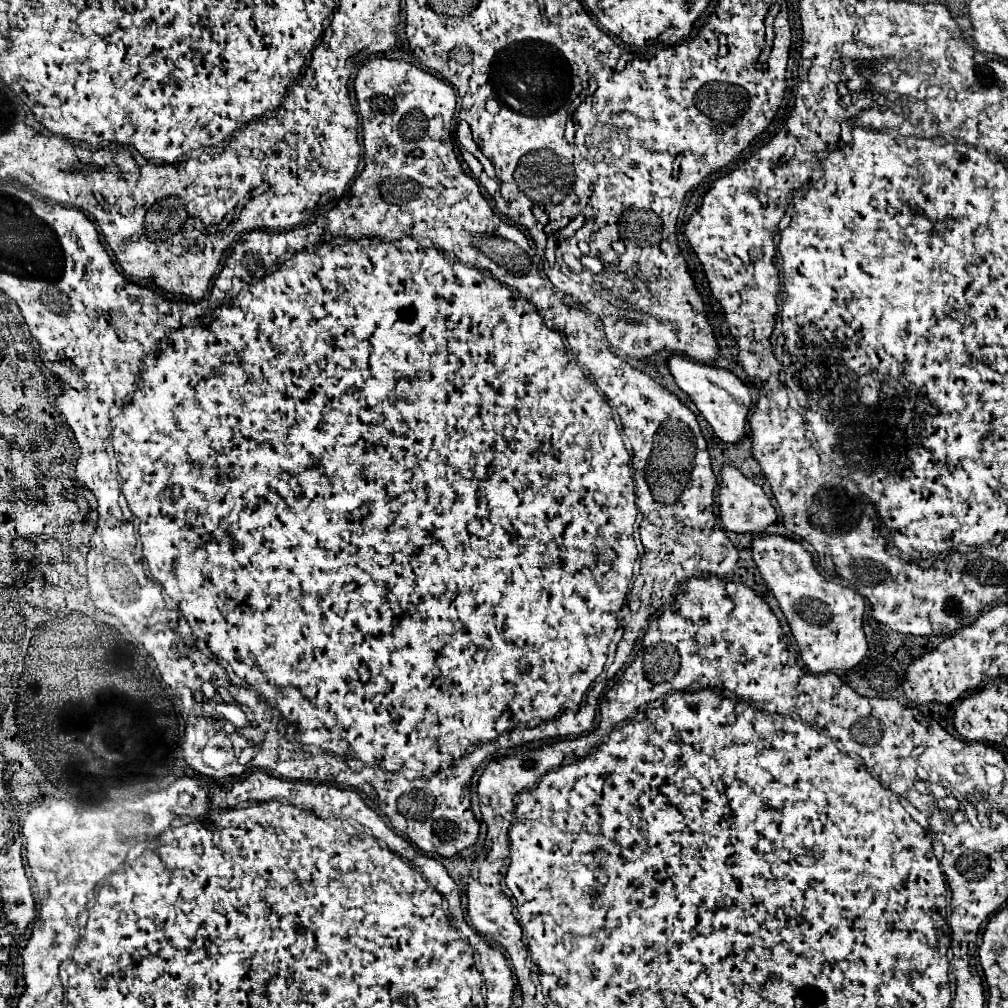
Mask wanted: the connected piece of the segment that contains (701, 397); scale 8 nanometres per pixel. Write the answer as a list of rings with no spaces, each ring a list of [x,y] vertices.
[[[672,356],[668,360],[668,368],[670,368],[678,388],[684,390],[692,398],[692,402],[696,404],[700,414],[712,426],[714,434],[720,440],[730,442],[730,444],[740,442],[742,436],[746,434],[746,418],[748,418],[748,410],[752,406],[752,396],[750,396],[750,390],[744,386],[744,382],[730,370],[700,364],[690,358],[682,358],[682,356]]]

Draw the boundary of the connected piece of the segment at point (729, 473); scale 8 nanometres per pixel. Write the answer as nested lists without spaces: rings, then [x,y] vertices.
[[[722,466],[722,484],[718,492],[718,502],[720,502],[720,512],[718,512],[720,520],[724,528],[730,532],[758,536],[776,522],[776,510],[770,504],[770,498],[764,494],[764,490],[752,480],[748,480],[740,470],[734,470],[732,466]]]

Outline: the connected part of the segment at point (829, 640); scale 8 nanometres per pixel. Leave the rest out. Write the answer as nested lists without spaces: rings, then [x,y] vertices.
[[[764,534],[752,542],[754,562],[766,580],[768,588],[776,596],[792,634],[798,642],[804,664],[810,672],[850,670],[868,654],[868,642],[864,634],[864,610],[866,600],[852,588],[836,586],[828,582],[814,564],[814,558],[800,542]]]

